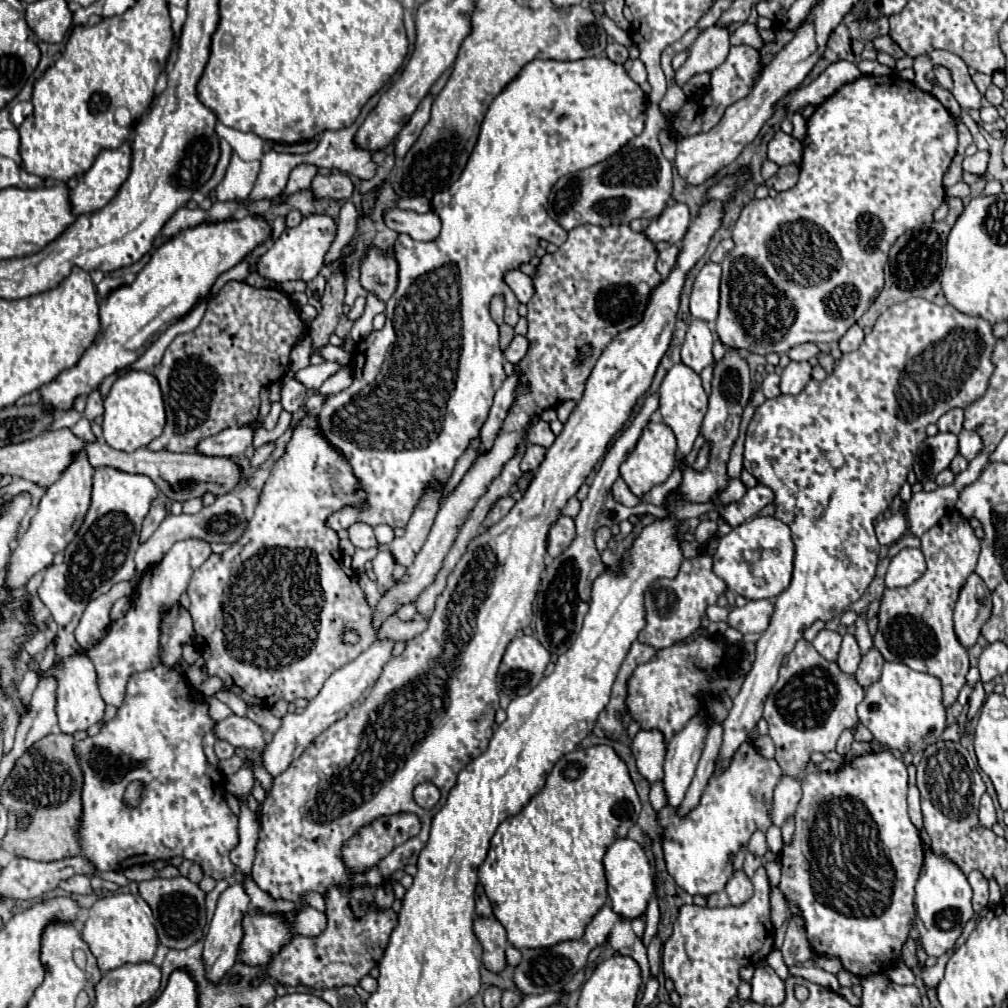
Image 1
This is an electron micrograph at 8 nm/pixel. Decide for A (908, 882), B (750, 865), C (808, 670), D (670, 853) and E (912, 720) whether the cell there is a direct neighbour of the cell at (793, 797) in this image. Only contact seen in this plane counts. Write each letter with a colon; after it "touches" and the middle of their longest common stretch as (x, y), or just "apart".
A: touches (800, 798)
B: apart
C: touches (792, 777)
D: touches (773, 801)
E: apart

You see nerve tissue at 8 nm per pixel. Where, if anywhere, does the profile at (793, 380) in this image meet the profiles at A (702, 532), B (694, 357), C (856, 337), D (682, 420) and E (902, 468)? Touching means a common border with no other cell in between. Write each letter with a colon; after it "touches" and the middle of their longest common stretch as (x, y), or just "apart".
A: apart
B: apart
C: apart
D: apart
E: touches (799, 391)

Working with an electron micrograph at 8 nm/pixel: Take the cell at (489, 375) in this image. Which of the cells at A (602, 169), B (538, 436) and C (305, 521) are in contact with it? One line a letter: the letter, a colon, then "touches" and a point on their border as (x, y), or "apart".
A: touches (583, 169)
B: apart
C: touches (352, 471)

